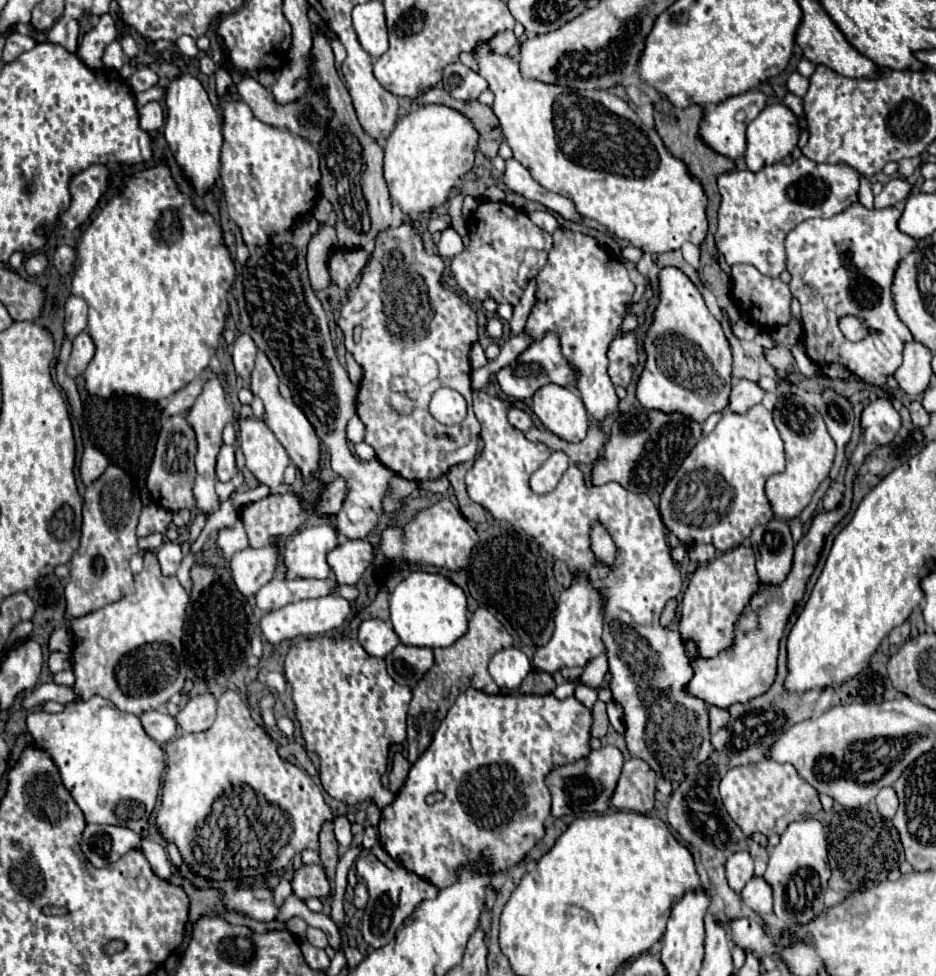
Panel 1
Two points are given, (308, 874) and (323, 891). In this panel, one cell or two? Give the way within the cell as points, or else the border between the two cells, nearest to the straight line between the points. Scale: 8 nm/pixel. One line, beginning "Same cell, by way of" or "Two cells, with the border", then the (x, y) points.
Same cell, by way of (318, 883)

